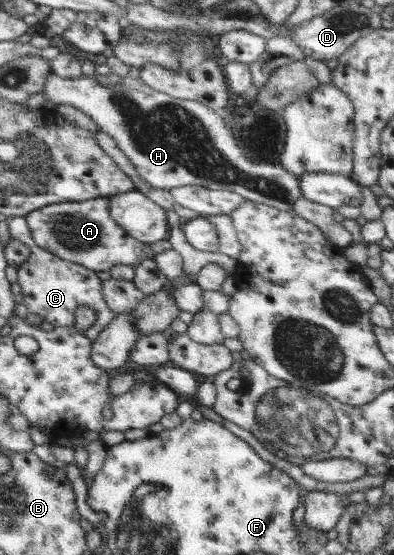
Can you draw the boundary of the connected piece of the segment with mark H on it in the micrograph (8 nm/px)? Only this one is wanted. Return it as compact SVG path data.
M53 71L47 79L46 87L44 90L48 99L48 105L51 106L61 106L61 105L70 105L84 112L87 112L95 122L99 123L100 130L108 133L112 138L118 143L119 148L123 150L126 156L133 162L134 166L138 173L142 176L143 179L146 179L153 187L161 188L161 190L176 189L179 187L197 185L204 186L210 189L215 190L231 190L242 194L248 200L253 202L262 202L266 205L271 205L277 207L278 209L295 212L295 205L298 200L304 195L302 189L302 178L295 174L293 171L287 170L285 166L277 163L262 163L252 161L249 156L245 154L243 147L240 145L239 137L235 135L235 132L228 126L228 120L225 120L223 116L223 111L217 112L213 108L203 105L202 103L197 103L197 101L184 100L182 98L175 98L171 94L167 94L165 91L157 90L149 84L145 84L145 81L142 79L135 79L128 75L121 84L113 84L103 86L96 76L83 75L80 79L68 79L62 76L59 76L55 71Z

